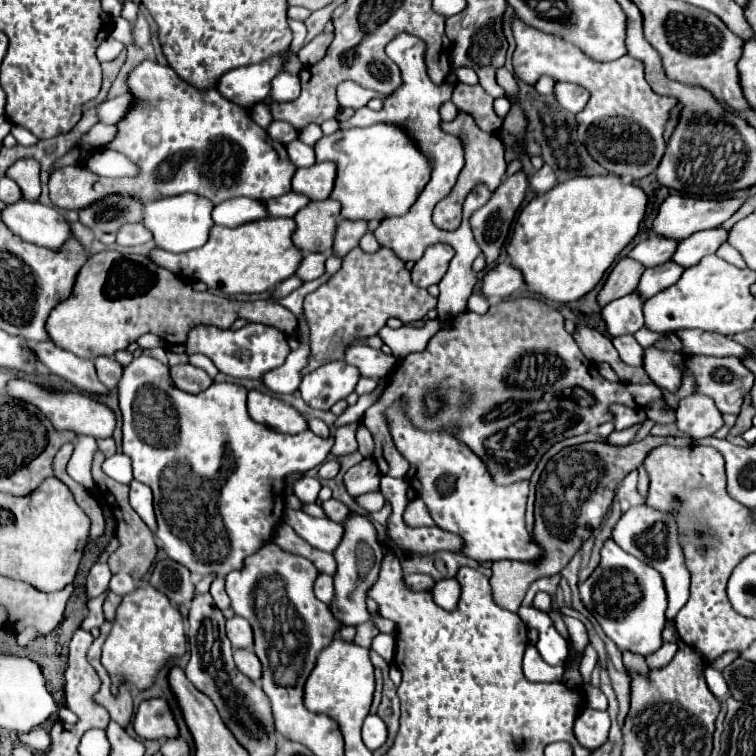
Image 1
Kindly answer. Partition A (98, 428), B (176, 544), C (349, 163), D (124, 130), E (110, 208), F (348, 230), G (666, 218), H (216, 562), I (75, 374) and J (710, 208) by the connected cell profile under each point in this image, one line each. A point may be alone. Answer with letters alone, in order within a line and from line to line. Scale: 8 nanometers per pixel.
A
B H
C
D
E
F
G J
I

